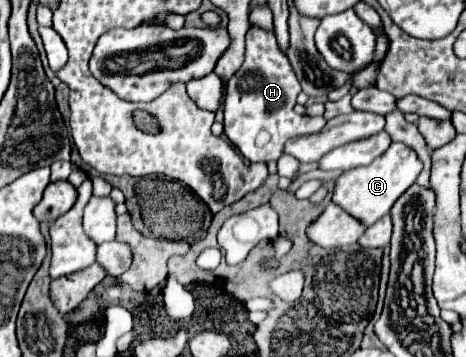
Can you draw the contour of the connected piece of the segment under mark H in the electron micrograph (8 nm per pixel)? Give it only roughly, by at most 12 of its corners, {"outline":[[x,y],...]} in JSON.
{"outline":[[247,31],[227,81],[225,135],[251,163],[317,133],[275,35]]}

